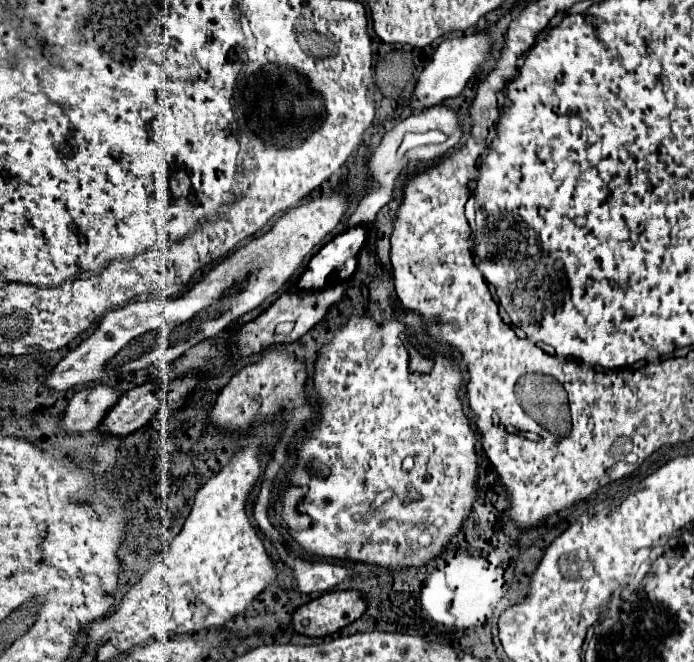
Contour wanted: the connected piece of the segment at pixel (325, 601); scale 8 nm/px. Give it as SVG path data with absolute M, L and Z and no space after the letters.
M359 590L327 592L293 614L293 628L305 636L327 636L355 622L367 610L367 600Z

